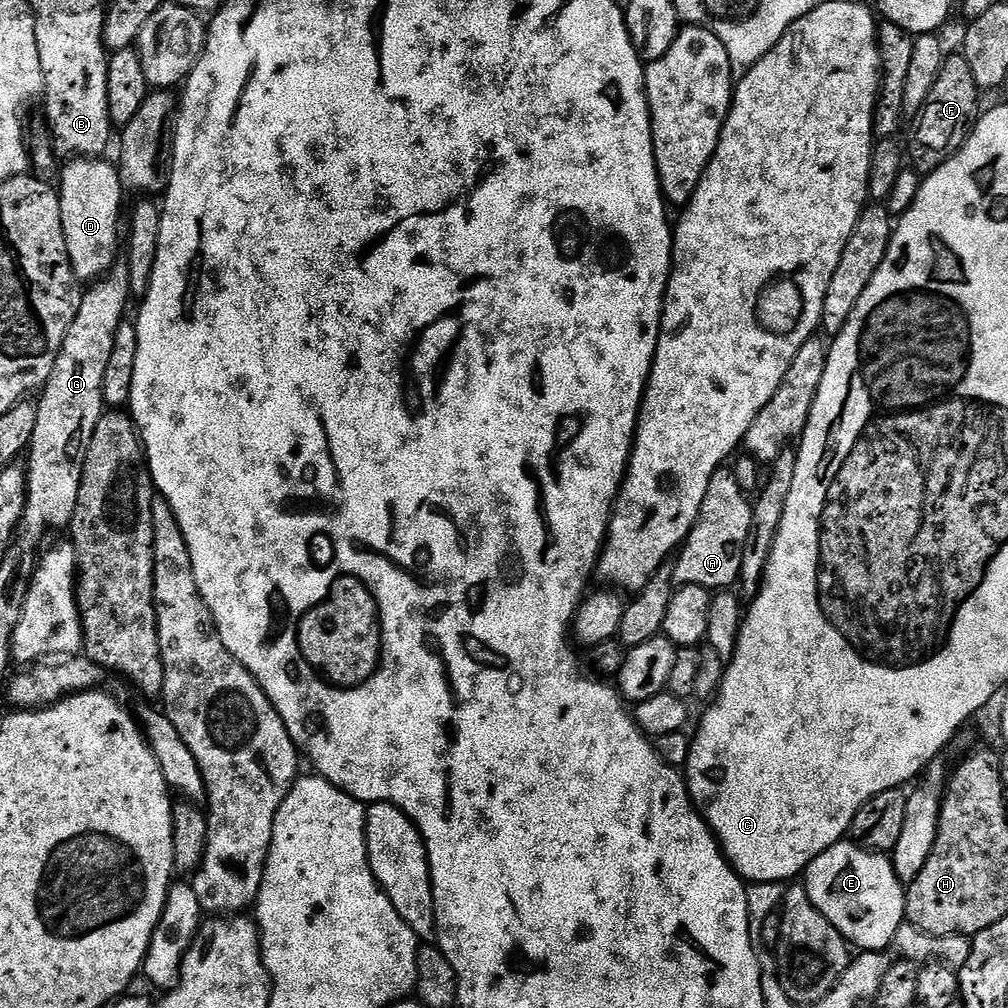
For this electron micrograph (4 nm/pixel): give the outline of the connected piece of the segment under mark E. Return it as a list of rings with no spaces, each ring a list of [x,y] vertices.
[[[851,842],[830,846],[802,876],[810,902],[837,928],[853,949],[884,952],[893,947],[898,930],[906,922],[904,893],[906,886],[894,874],[891,859],[883,852],[867,852]]]

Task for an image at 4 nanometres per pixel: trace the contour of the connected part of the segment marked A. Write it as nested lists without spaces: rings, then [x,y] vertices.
[[[721,467],[706,486],[706,498],[702,498],[702,510],[696,525],[688,535],[671,565],[672,579],[677,585],[702,586],[709,590],[728,590],[740,579],[742,550],[746,546],[746,534],[750,534],[752,505],[749,493],[738,486],[731,467]]]

